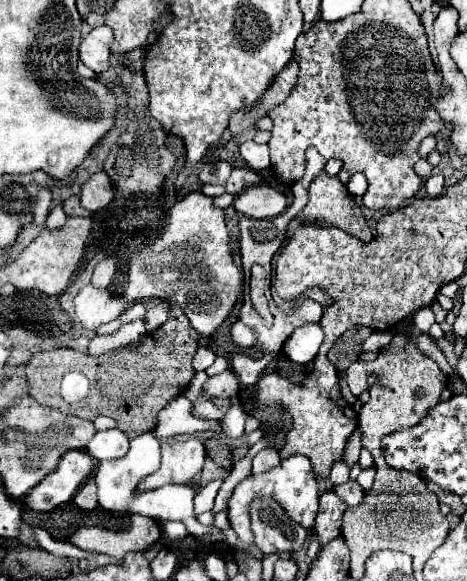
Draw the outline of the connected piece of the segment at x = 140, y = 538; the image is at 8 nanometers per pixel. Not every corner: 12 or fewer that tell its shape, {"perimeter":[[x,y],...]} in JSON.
{"perimeter":[[131,517],[131,529],[79,527],[79,549],[123,559],[161,537],[159,523]]}

